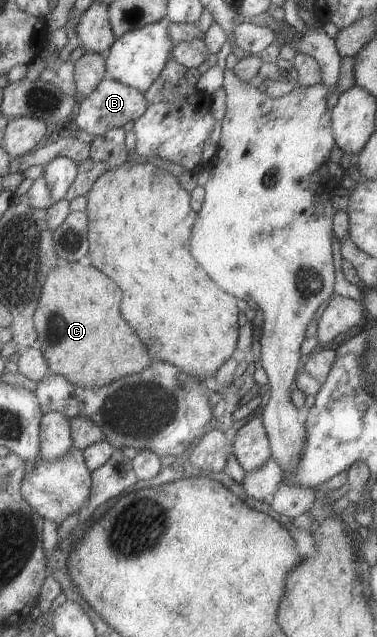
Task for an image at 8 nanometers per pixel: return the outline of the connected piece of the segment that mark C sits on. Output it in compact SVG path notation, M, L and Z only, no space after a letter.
M62 262L47 281L43 301L36 313L36 326L40 333L41 349L49 359L55 374L69 377L79 387L100 388L123 377L143 373L153 363L154 356L137 331L129 325L123 311L123 291L117 281L107 277L97 267L83 263Z

